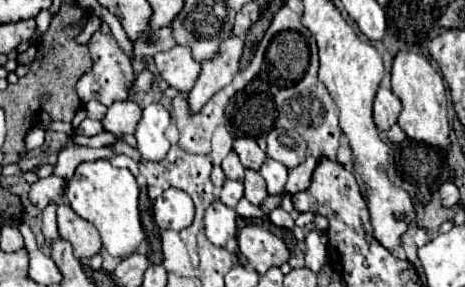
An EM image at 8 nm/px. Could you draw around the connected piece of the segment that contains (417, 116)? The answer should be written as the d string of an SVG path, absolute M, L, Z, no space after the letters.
M397 52L391 70L393 94L401 100L403 110L399 114L399 126L413 140L427 142L431 146L445 148L449 144L449 122L447 122L447 98L445 86L439 72L421 52Z

